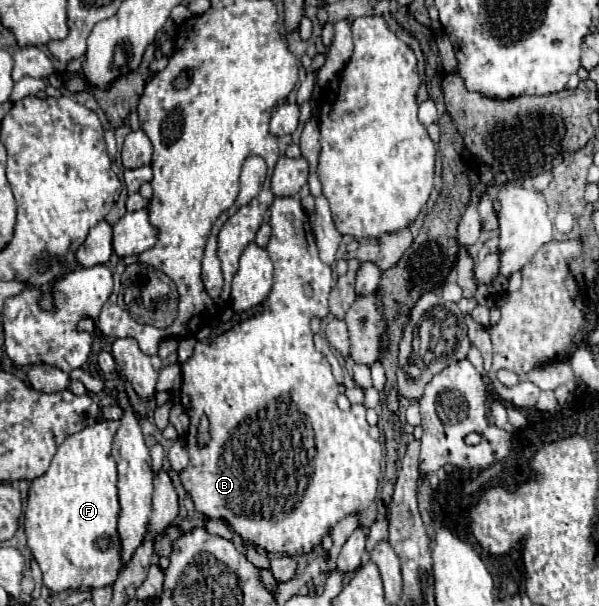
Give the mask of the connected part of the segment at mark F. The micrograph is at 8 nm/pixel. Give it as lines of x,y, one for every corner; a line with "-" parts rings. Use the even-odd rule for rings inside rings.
117,420
95,422
77,434
65,438
57,448
57,454
49,470
35,478
29,486
29,498
25,508
25,534
29,536
29,548
43,572
43,584
53,590
79,590
79,588
103,588
111,586
121,570
119,562
119,500
117,500
117,466
111,456
111,442
119,428

